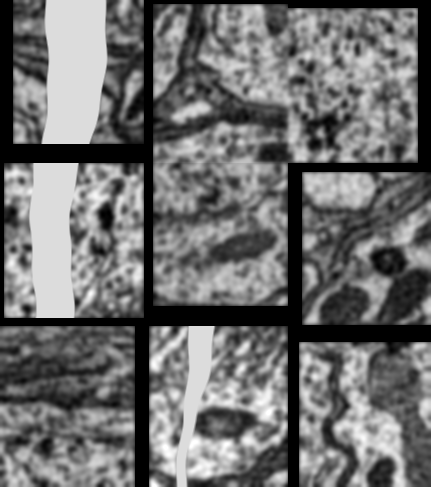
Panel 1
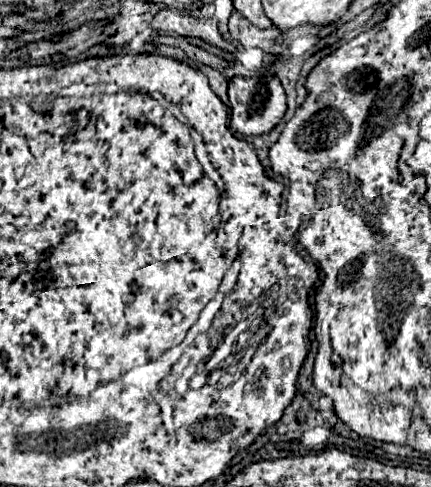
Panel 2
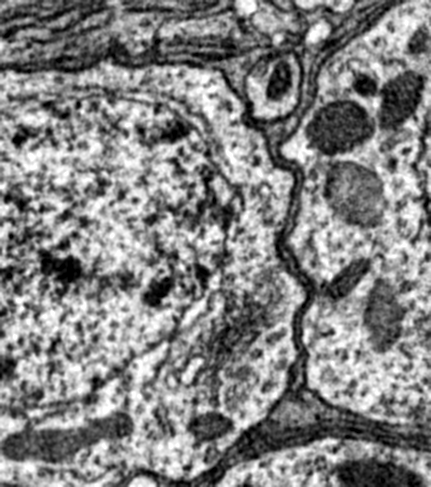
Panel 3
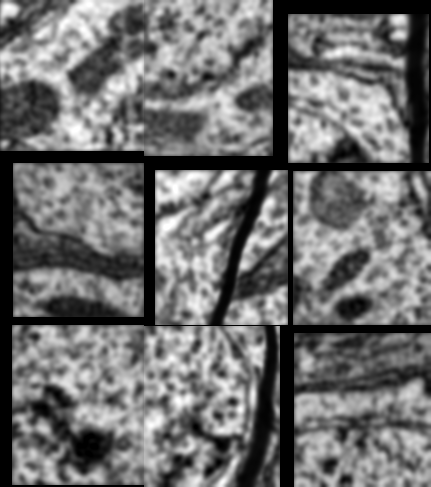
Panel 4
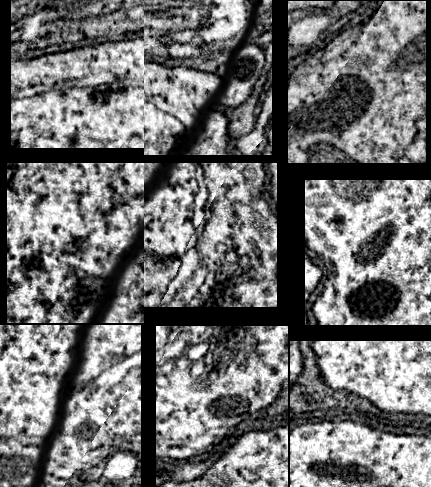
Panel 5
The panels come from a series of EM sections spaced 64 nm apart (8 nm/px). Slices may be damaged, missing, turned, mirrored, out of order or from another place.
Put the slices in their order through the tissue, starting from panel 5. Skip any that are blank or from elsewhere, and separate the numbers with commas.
5, 4, 3, 2, 1

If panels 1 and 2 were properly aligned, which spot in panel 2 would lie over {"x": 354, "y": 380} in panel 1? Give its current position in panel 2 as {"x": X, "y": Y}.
{"x": 302, "y": 206}

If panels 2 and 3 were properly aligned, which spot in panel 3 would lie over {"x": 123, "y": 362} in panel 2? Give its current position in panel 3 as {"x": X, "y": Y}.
{"x": 118, "y": 356}

